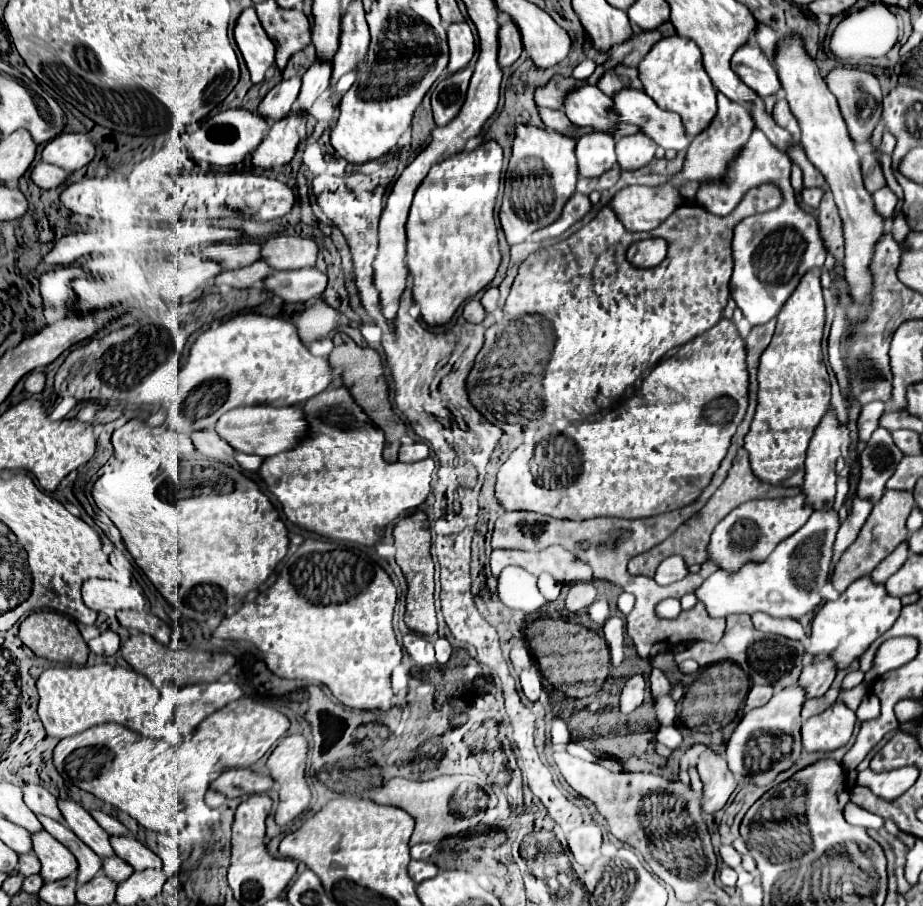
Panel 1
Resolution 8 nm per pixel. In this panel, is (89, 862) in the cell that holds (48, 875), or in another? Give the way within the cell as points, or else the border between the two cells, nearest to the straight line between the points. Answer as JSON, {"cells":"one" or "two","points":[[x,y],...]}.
{"cells":"two","points":[[44,829],[55,840],[58,840],[65,846],[77,859],[76,874]]}

